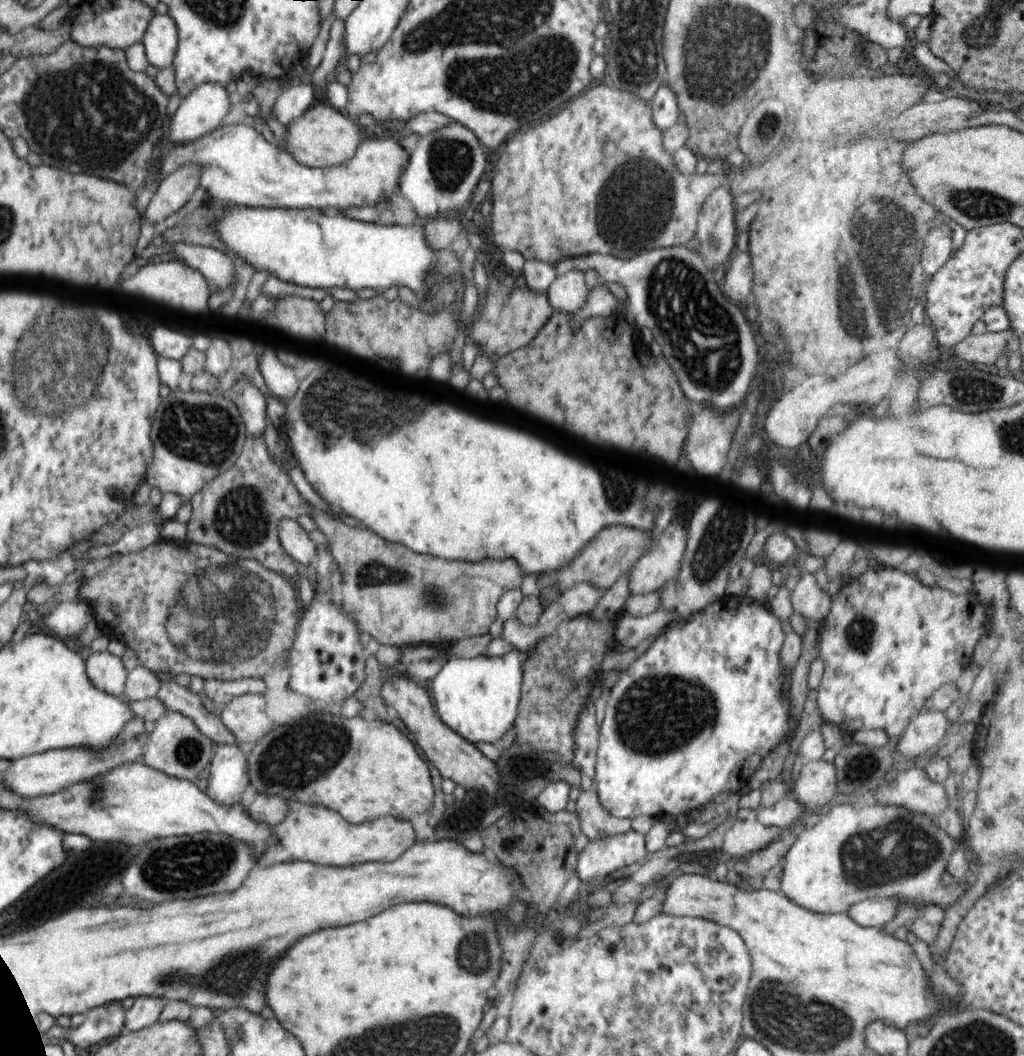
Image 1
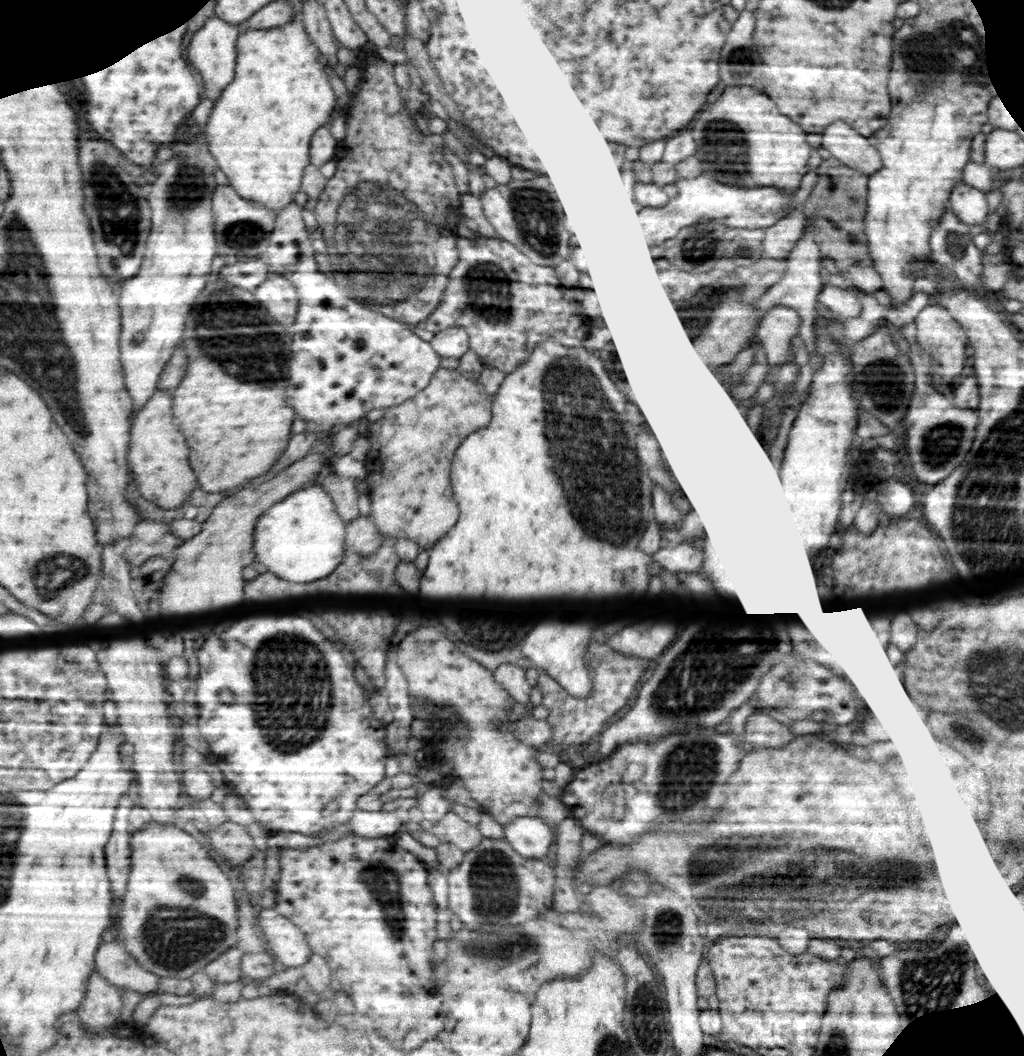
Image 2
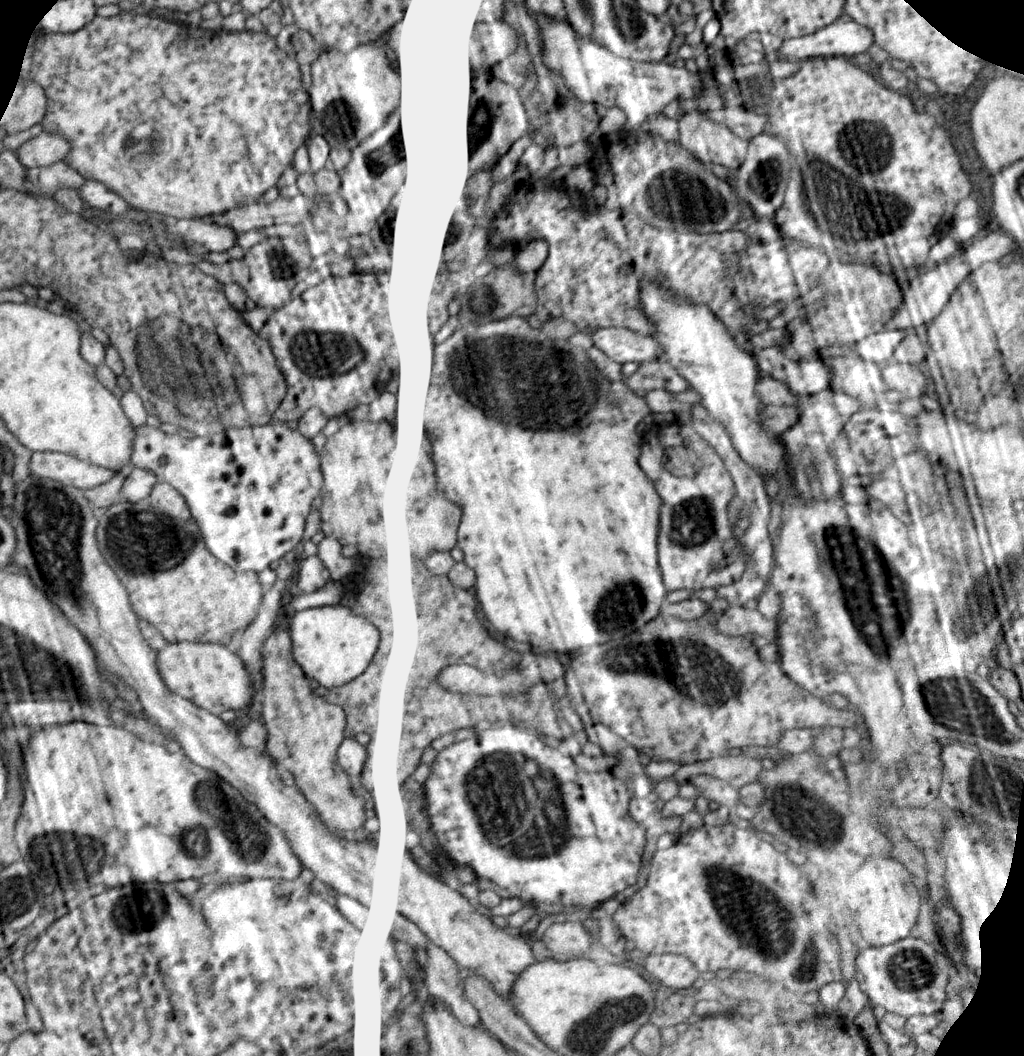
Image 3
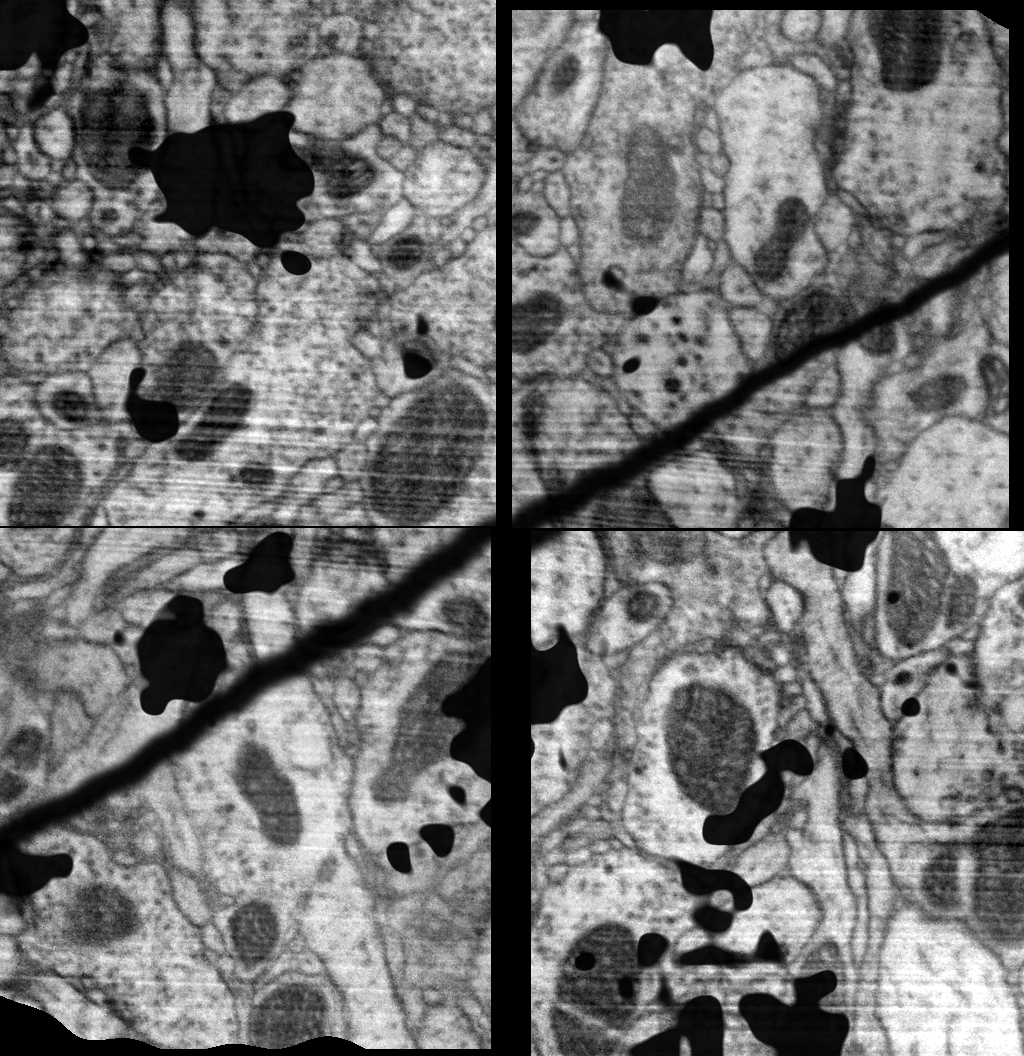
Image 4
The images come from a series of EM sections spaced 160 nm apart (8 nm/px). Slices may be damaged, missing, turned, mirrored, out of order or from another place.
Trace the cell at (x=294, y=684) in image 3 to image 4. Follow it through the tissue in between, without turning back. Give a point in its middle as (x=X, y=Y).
(x=1005, y=871)

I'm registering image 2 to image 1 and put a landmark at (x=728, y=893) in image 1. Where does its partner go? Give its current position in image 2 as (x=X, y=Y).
(x=123, y=759)

